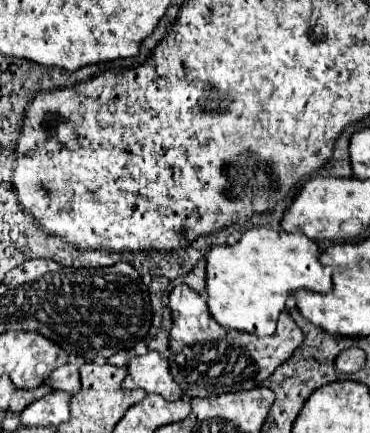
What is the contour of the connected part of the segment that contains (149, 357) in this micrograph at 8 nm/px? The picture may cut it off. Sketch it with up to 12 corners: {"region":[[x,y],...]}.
{"region":[[156,351],[132,357],[122,389],[166,401],[182,397],[170,365]]}

